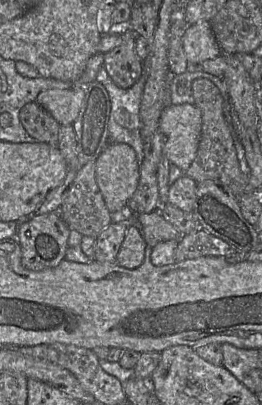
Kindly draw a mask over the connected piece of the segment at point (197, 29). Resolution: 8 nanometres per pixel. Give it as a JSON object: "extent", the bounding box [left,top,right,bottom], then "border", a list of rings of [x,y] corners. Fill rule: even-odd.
{"extent":[182,20,223,66],"border":[[[205,20],[188,24],[182,36],[182,43],[190,66],[197,66],[223,53],[214,37],[210,22]]]}

